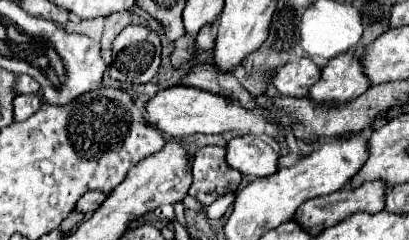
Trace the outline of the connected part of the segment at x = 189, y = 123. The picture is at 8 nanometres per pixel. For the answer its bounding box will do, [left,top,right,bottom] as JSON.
[144,85,284,141]

